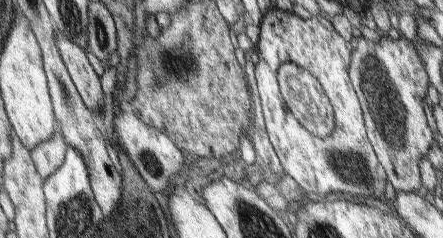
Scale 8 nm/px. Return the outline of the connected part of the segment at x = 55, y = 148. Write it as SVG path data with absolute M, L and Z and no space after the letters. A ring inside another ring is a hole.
M59 128L52 140L40 142L40 146L30 150L32 162L36 164L42 178L47 179L56 172L57 168L60 168L60 165L64 162L65 153L68 152L69 148L70 146L64 140L62 128Z

